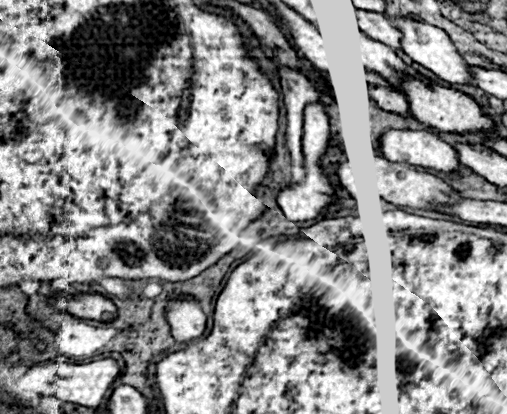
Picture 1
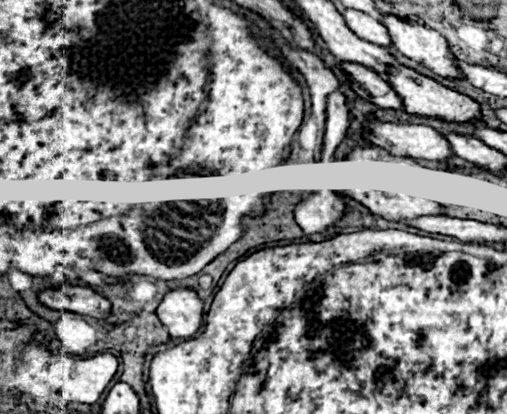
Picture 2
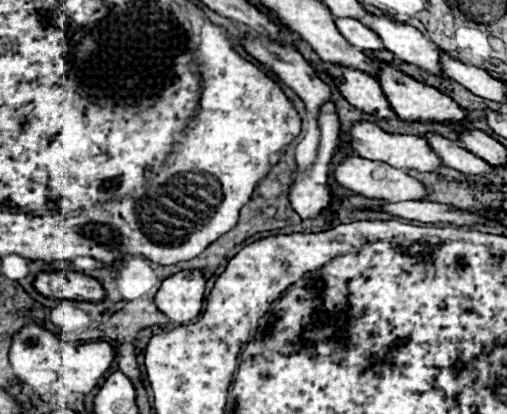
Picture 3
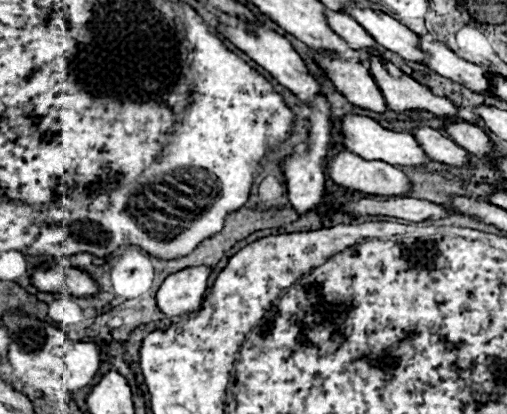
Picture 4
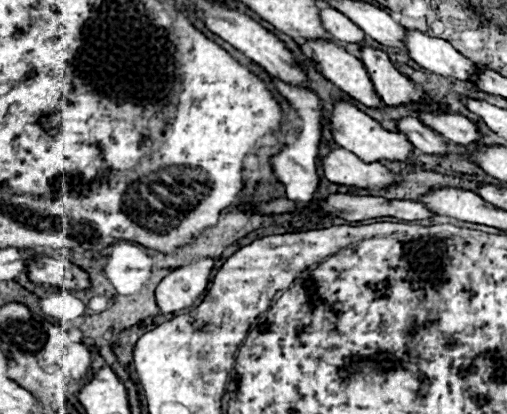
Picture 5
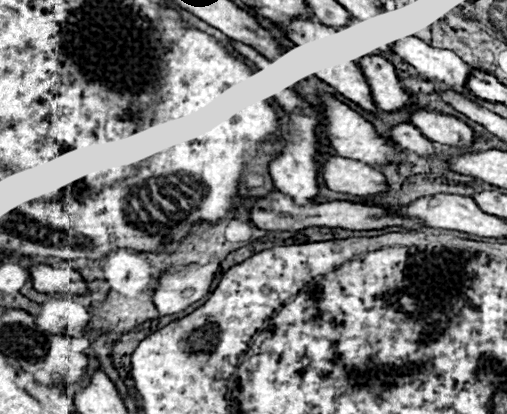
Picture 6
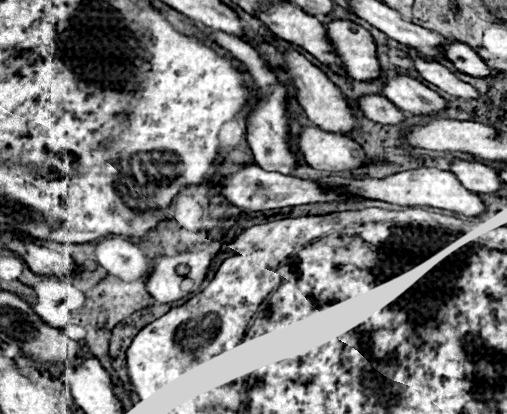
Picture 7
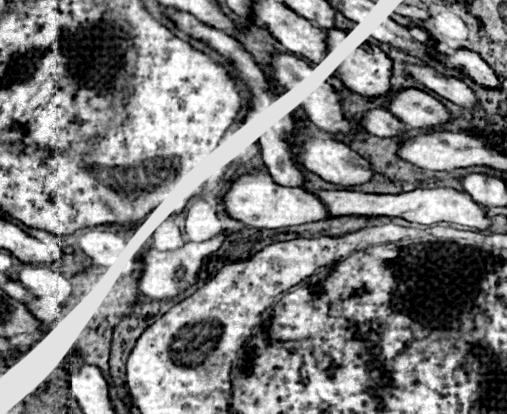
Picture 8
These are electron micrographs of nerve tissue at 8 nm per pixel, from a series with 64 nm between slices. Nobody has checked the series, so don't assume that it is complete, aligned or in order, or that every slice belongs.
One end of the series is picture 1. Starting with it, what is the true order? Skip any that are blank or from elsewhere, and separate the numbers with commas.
1, 2, 3, 4, 5, 6, 7, 8

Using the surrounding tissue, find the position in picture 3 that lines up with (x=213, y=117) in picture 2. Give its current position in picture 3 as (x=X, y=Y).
(x=212, y=128)

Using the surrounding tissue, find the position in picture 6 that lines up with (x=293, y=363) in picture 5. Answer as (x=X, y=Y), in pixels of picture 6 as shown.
(x=298, y=374)

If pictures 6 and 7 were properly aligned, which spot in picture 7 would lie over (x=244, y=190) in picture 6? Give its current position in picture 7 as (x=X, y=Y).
(x=228, y=169)

